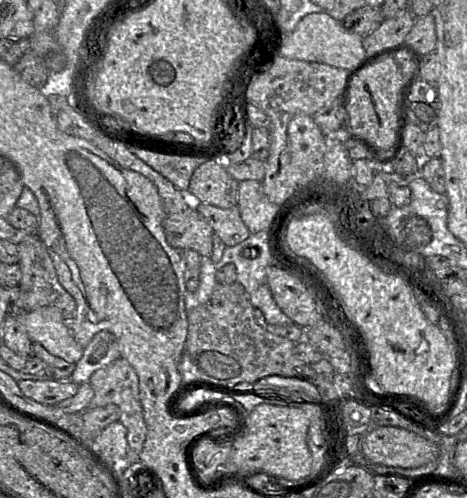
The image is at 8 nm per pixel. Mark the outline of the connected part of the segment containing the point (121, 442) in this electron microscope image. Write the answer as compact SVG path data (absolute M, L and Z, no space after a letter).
M114 421L105 427L91 444L101 457L112 465L118 476L131 465L127 458L126 434L125 426L119 421Z

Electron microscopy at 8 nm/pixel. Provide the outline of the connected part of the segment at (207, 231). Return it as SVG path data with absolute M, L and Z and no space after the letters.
M195 209L184 220L166 216L163 228L168 243L177 250L194 250L202 258L210 258L214 231L205 218Z

